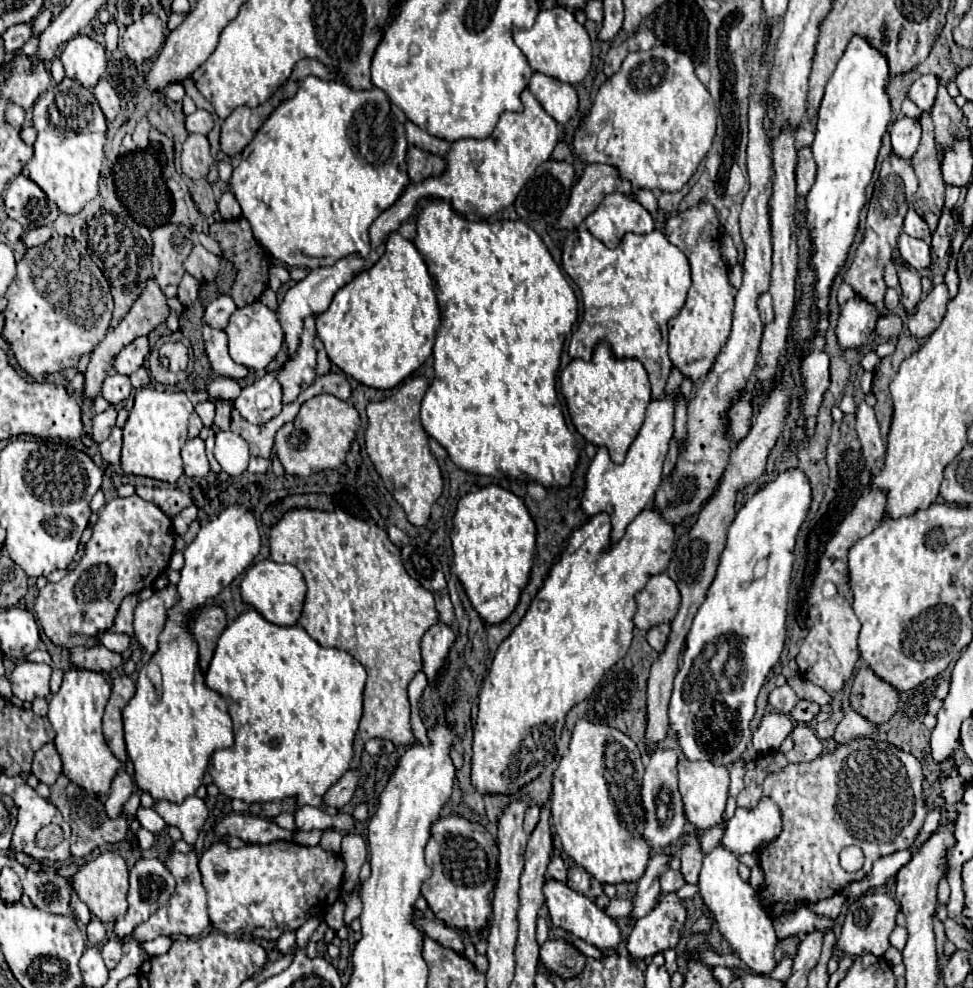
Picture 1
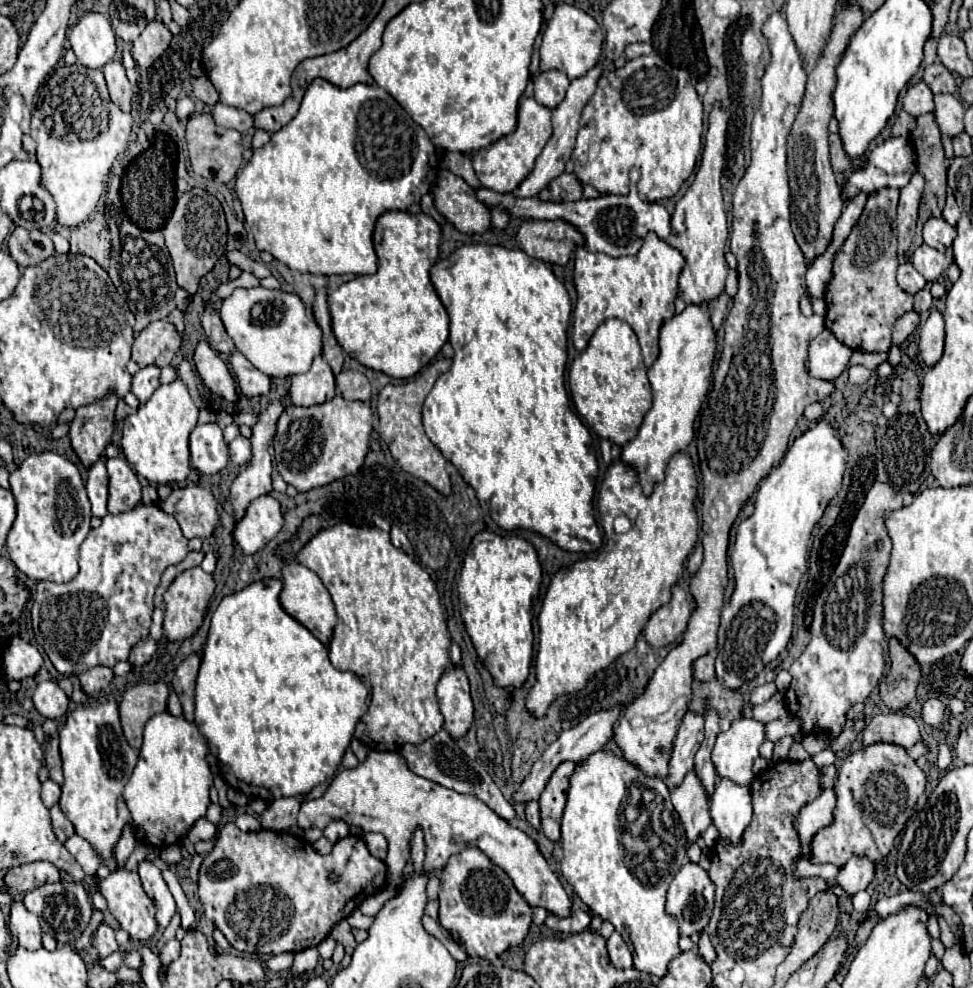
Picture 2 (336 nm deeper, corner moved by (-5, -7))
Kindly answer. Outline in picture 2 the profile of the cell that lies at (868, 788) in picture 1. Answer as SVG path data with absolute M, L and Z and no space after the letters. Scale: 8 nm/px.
M875 743L869 747L863 747L855 753L851 753L837 775L835 781L835 795L837 795L837 803L833 809L833 821L831 825L819 829L815 833L815 837L811 839L811 863L833 863L837 867L843 867L853 855L857 857L867 857L877 869L887 871L887 857L893 849L895 837L901 833L901 829L905 827L907 819L913 817L913 809L915 803L919 799L919 795L925 791L927 785L927 777L921 771L921 767L909 757L909 753L899 747L899 745L891 745L891 743Z

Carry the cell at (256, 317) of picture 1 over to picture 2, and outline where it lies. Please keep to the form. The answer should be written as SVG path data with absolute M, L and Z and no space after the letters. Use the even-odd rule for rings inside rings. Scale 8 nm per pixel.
M237 287L229 299L223 299L221 319L235 347L269 377L293 377L305 373L321 353L321 329L309 319L305 305L297 295L265 287ZM255 305L261 305L257 313L253 311Z

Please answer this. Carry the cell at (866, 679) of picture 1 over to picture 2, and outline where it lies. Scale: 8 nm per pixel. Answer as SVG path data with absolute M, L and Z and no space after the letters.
M889 639L889 659L891 671L881 681L879 693L883 703L891 711L901 711L915 699L915 689L919 685L921 671L915 659L907 655L907 649L897 639Z

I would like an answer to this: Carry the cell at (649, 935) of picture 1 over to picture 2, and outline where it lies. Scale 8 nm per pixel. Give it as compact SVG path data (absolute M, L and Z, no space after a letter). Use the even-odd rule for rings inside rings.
M685 863L667 891L667 915L675 917L681 935L701 933L711 917L715 885L697 863ZM695 899L695 905L691 901Z

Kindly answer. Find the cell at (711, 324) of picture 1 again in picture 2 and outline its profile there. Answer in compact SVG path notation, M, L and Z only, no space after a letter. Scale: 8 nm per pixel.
M715 105L709 115L709 129L705 135L701 167L695 175L693 185L677 203L675 213L671 217L671 235L667 237L667 243L679 249L685 257L685 267L679 275L679 295L687 305L711 305L721 293L725 293L725 279L729 273L729 265L725 261L725 241L729 237L729 225L719 185L725 155L725 131L727 113L719 105Z

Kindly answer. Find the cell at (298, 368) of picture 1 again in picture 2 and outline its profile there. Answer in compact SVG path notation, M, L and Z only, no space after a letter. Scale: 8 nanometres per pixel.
M317 355L307 373L291 379L291 403L297 407L313 407L335 397L335 377L329 363Z

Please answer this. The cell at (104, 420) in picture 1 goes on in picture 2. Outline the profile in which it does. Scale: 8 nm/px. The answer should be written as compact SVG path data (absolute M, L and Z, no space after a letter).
M99 459L89 467L87 477L87 495L91 501L91 511L95 517L107 515L107 499L109 499L109 475L105 461Z

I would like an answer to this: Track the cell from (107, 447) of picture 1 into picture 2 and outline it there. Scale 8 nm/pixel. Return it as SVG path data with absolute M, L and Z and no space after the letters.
M123 455L107 459L109 513L123 513L141 503L141 485Z

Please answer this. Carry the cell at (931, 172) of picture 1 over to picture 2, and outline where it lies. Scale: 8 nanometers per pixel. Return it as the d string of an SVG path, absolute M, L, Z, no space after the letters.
M933 113L917 117L917 127L911 133L911 141L913 141L915 153L917 153L917 171L925 177L925 189L923 189L923 196L919 205L915 239L913 239L913 245L911 245L911 251L907 253L907 257L923 243L922 229L924 223L931 217L940 218L942 216L943 205L945 205L945 191L947 191L947 159L943 155L941 131L935 123Z

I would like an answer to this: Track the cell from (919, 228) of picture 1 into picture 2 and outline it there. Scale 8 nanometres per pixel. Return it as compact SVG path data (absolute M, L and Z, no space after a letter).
M931 217L925 223L925 227L923 227L923 239L925 239L925 243L929 247L933 247L933 249L939 249L939 251L945 251L947 247L951 247L955 235L957 235L955 227L947 225L943 219Z

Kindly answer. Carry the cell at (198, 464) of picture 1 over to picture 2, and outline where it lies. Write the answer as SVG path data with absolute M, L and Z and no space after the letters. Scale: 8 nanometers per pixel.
M217 423L197 425L189 437L189 449L191 467L205 475L219 473L229 461L227 443L223 441L223 431Z

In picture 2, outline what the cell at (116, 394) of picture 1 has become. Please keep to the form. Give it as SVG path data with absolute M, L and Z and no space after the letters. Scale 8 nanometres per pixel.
M149 365L145 369L139 369L135 375L133 375L133 381L131 381L131 393L139 399L139 403L145 403L153 391L159 387L159 367L155 365Z

